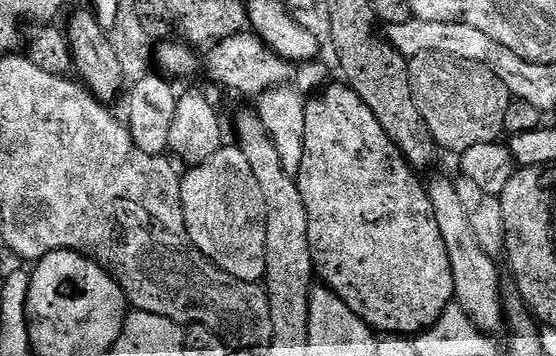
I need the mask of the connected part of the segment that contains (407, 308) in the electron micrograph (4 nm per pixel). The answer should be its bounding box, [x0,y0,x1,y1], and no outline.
[295,83,456,335]

